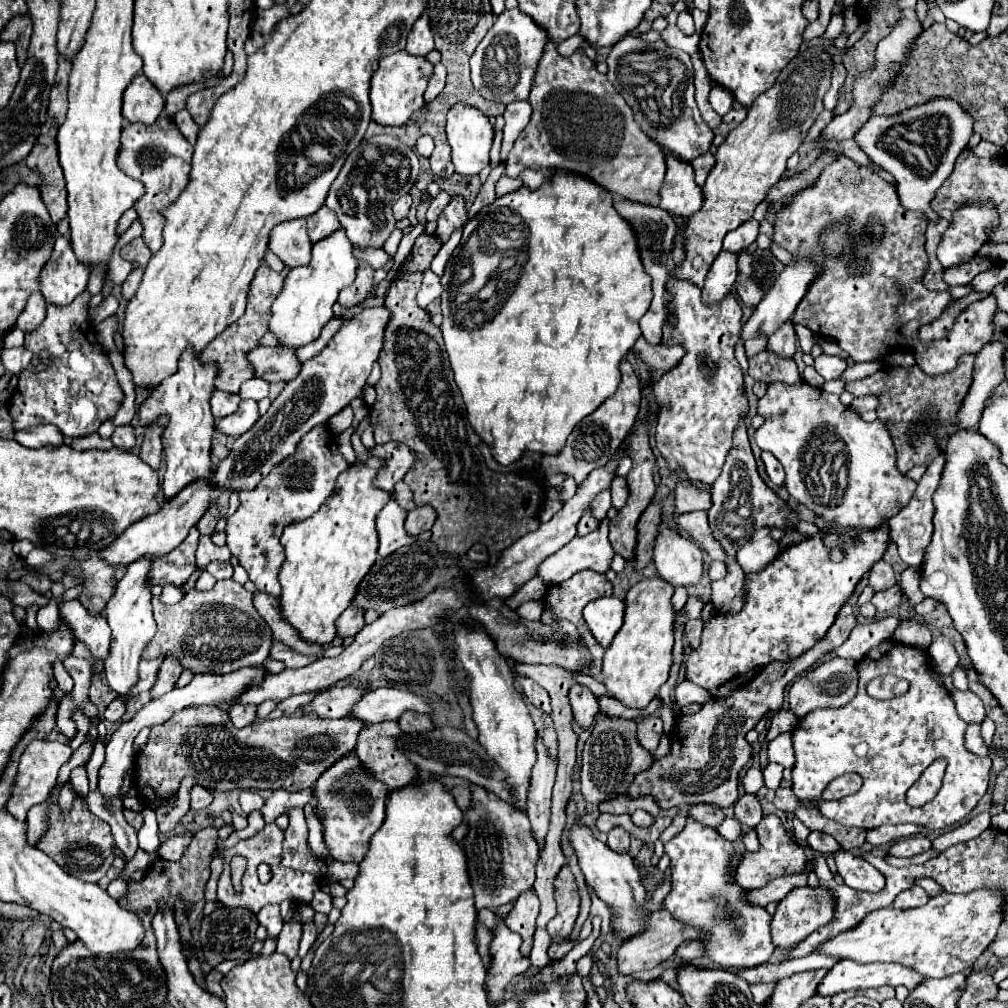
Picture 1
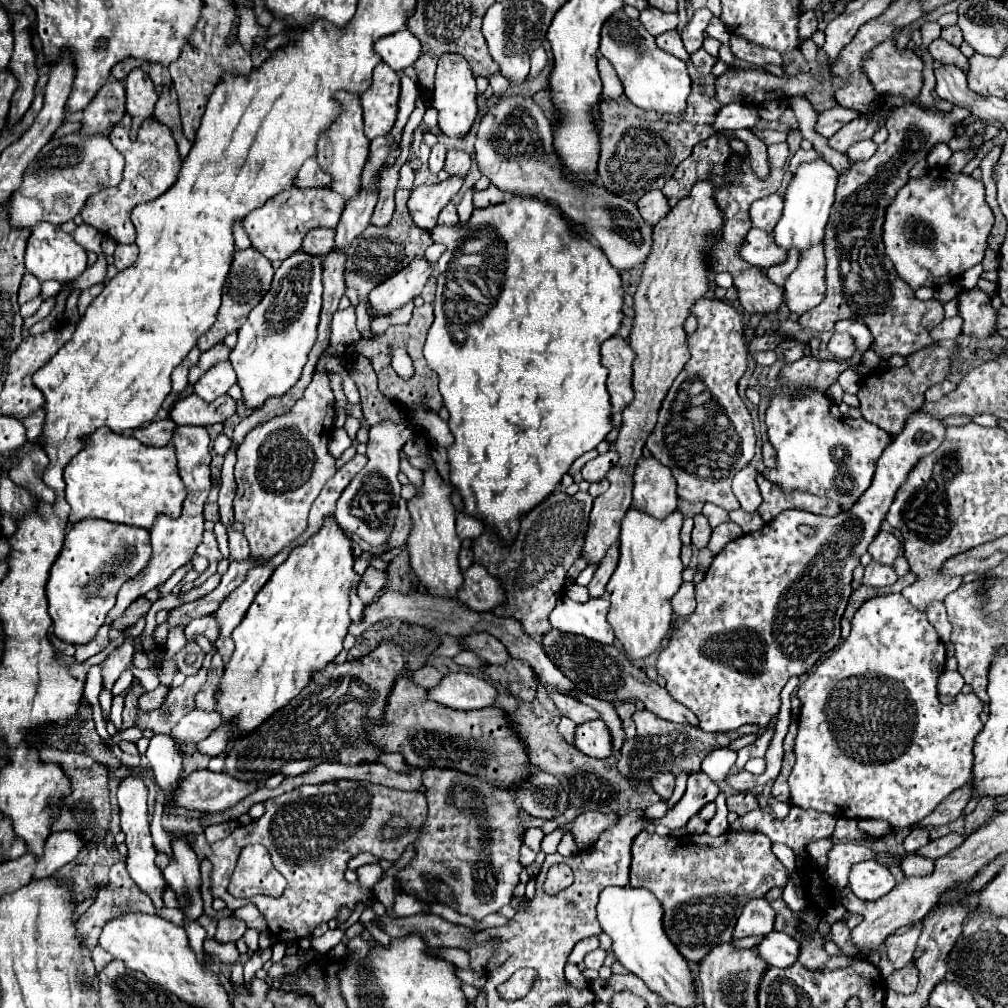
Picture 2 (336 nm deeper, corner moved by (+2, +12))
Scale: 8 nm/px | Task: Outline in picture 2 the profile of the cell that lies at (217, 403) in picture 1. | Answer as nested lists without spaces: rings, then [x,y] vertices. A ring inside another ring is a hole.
[[[220,362],[220,366],[214,366],[208,370],[196,384],[194,392],[204,400],[204,402],[214,402],[218,396],[226,394],[230,386],[236,384],[236,372],[230,366],[230,362]]]

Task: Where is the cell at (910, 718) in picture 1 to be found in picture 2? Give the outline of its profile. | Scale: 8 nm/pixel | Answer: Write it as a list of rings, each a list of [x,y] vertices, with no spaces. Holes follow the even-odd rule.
[[[888,594],[888,596],[876,596],[864,602],[858,612],[852,618],[852,632],[850,636],[836,648],[828,658],[824,658],[812,674],[800,684],[798,688],[798,698],[802,702],[800,708],[800,718],[798,718],[798,734],[796,734],[796,744],[794,744],[794,754],[796,754],[796,764],[792,768],[792,774],[788,778],[790,786],[790,800],[794,806],[804,808],[804,810],[818,810],[818,812],[828,812],[836,818],[880,818],[892,824],[894,828],[910,828],[928,814],[936,810],[936,806],[948,798],[956,788],[964,786],[972,778],[972,762],[974,762],[974,738],[982,730],[982,700],[976,694],[958,694],[952,704],[942,704],[938,700],[938,678],[944,672],[944,662],[946,662],[946,646],[938,638],[936,630],[930,626],[928,618],[924,612],[916,610],[902,594]]]

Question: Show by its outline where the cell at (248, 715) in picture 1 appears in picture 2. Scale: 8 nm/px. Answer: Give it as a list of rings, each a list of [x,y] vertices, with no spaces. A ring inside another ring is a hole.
[[[190,710],[190,714],[186,714],[176,726],[174,730],[170,732],[170,736],[178,742],[178,746],[184,746],[184,744],[190,744],[190,742],[200,742],[204,740],[206,736],[210,736],[218,726],[222,726],[224,718],[220,712],[212,710],[212,712],[206,712],[206,710]]]

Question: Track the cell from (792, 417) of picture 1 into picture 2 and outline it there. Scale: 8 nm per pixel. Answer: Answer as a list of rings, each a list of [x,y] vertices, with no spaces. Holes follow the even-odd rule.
[[[804,390],[802,394],[772,394],[770,406],[766,410],[766,426],[768,426],[768,440],[774,446],[778,460],[774,468],[766,468],[762,476],[782,490],[804,490],[814,496],[828,496],[830,500],[838,502],[844,510],[848,510],[870,486],[872,476],[876,472],[876,462],[892,442],[892,436],[874,426],[872,422],[860,418],[846,418],[840,414],[838,404],[832,402],[820,390]]]

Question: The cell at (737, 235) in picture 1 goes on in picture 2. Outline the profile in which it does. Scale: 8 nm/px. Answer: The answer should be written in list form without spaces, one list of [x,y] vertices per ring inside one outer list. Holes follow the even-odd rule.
[[[770,194],[762,200],[756,200],[750,206],[750,220],[754,228],[772,232],[780,216],[782,216],[782,196],[780,194]]]

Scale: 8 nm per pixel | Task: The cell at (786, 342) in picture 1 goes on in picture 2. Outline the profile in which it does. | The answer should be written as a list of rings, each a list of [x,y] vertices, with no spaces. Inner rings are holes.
[[[818,246],[818,250],[810,250],[806,258],[800,258],[798,268],[788,276],[784,300],[790,312],[800,316],[822,302],[824,290],[824,246]]]

